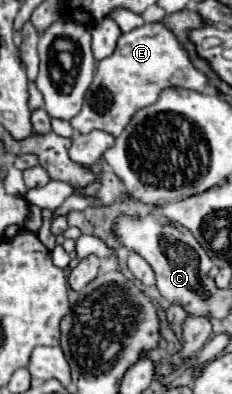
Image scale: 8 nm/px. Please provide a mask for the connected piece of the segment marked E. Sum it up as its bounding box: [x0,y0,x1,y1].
[70,23,211,137]

